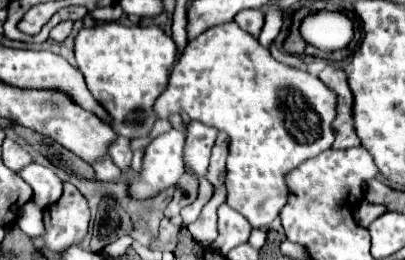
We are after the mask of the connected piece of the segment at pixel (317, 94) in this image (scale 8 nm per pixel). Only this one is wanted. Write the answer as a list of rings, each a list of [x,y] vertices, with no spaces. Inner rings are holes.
[[[234,20],[208,28],[196,40],[188,42],[180,62],[170,76],[170,86],[154,106],[158,118],[168,118],[172,112],[186,112],[190,120],[210,124],[218,132],[226,132],[230,136],[226,202],[238,210],[254,228],[268,226],[286,204],[286,174],[298,168],[304,160],[318,156],[334,144],[334,108],[336,94],[332,90],[328,90],[316,76],[308,74],[306,70],[286,66],[272,58],[270,50],[264,48],[254,36],[244,32]]]

